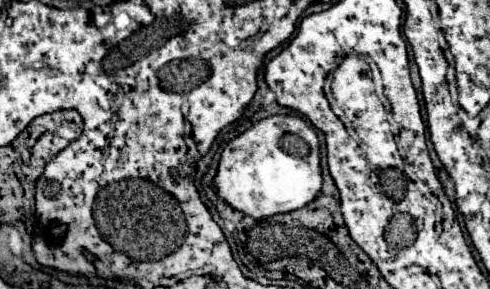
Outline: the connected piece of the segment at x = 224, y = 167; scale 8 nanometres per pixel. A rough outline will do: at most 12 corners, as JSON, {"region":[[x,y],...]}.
{"region":[[268,116],[228,142],[214,184],[256,220],[322,188],[318,134]]}

